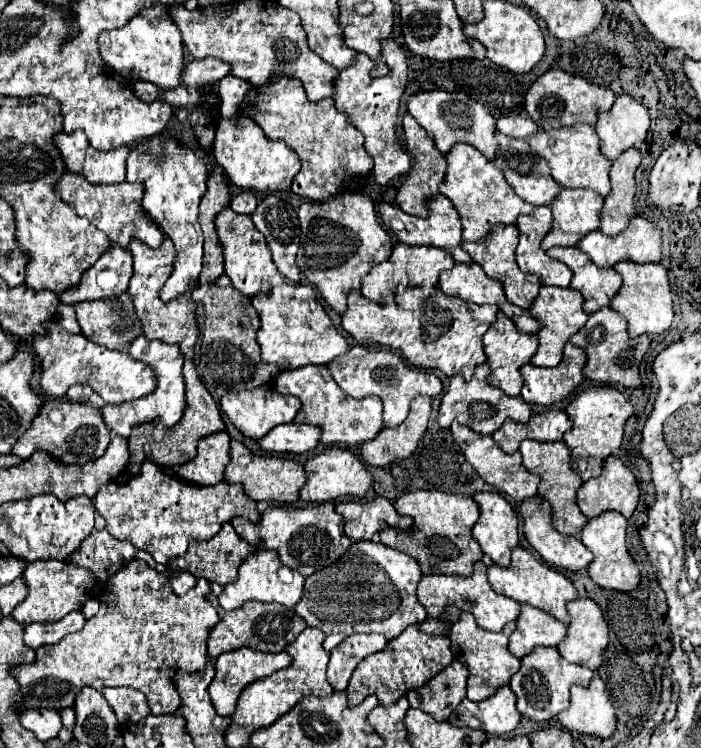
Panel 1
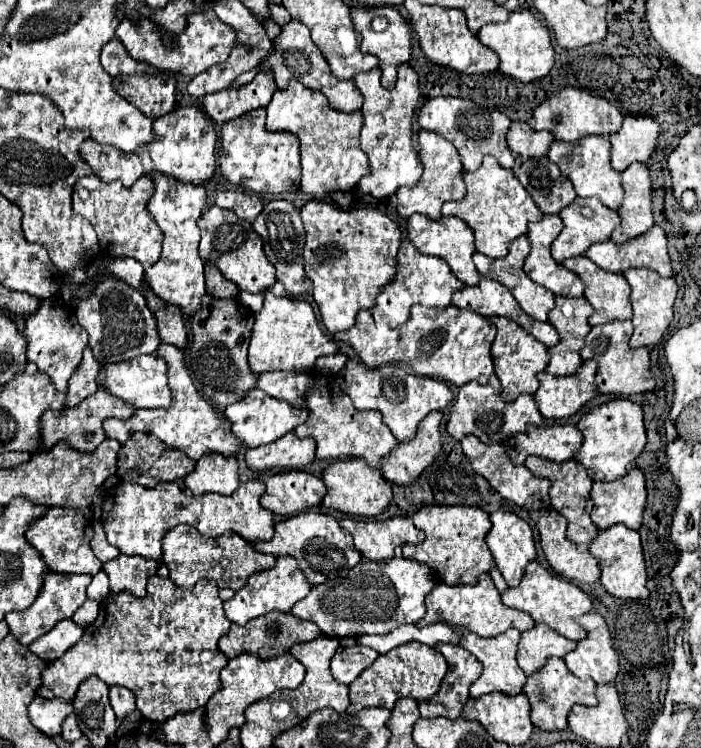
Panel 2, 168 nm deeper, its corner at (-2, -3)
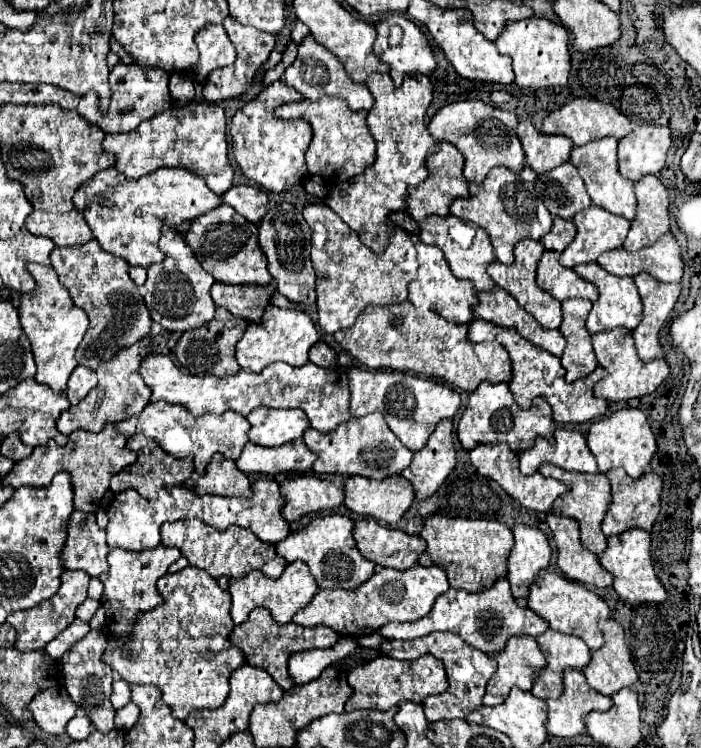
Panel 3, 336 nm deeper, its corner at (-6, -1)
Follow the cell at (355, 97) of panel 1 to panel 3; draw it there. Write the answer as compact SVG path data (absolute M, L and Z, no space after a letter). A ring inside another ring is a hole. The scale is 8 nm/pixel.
M372 73L366 81L374 95L374 107L368 111L368 129L376 139L376 161L350 185L334 185L324 201L336 211L358 237L376 253L388 245L388 213L406 209L404 195L408 185L418 185L426 179L426 157L434 151L436 141L426 129L424 117L432 101L432 83L426 75L406 75L400 87L394 87L388 73Z

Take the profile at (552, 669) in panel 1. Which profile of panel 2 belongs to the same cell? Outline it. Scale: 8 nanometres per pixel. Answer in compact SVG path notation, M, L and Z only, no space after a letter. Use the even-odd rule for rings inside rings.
M558 657L548 659L548 663L538 673L528 677L528 681L524 685L524 693L532 705L532 723L534 723L534 727L538 727L542 731L564 731L564 729L568 729L570 709L574 705L586 705L586 707L596 705L598 699L596 699L594 691L596 691L596 683L592 679L588 679L588 681L576 679L576 675L570 673L566 663Z

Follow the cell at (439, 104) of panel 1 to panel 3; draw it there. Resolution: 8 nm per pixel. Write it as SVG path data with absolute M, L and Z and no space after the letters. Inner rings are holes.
M456 101L440 107L434 117L428 123L428 131L436 141L448 141L464 155L464 177L468 181L480 183L488 169L496 165L504 165L512 169L514 173L520 173L526 165L522 145L516 137L516 125L518 119L510 111L502 111L494 105L488 105L484 101Z

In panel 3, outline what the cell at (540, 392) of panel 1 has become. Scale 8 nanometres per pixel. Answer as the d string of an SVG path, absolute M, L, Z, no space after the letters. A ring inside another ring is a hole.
M596 367L586 379L578 379L574 383L566 383L564 379L556 379L546 393L546 401L554 411L556 423L584 423L594 417L600 417L608 409L608 401L604 397L594 395L594 383L604 379L604 367Z

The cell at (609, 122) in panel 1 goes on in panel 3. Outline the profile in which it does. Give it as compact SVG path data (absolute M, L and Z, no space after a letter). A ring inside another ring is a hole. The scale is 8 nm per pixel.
M640 125L630 135L618 141L618 167L620 173L638 181L652 173L656 175L664 167L666 151L672 145L670 129L660 125Z

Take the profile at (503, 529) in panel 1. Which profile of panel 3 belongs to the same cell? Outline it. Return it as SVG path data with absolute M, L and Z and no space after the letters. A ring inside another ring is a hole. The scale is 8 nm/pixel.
M516 523L512 533L516 543L508 555L506 579L510 581L514 597L526 597L528 585L534 581L536 573L548 567L552 549L546 535L538 527Z

